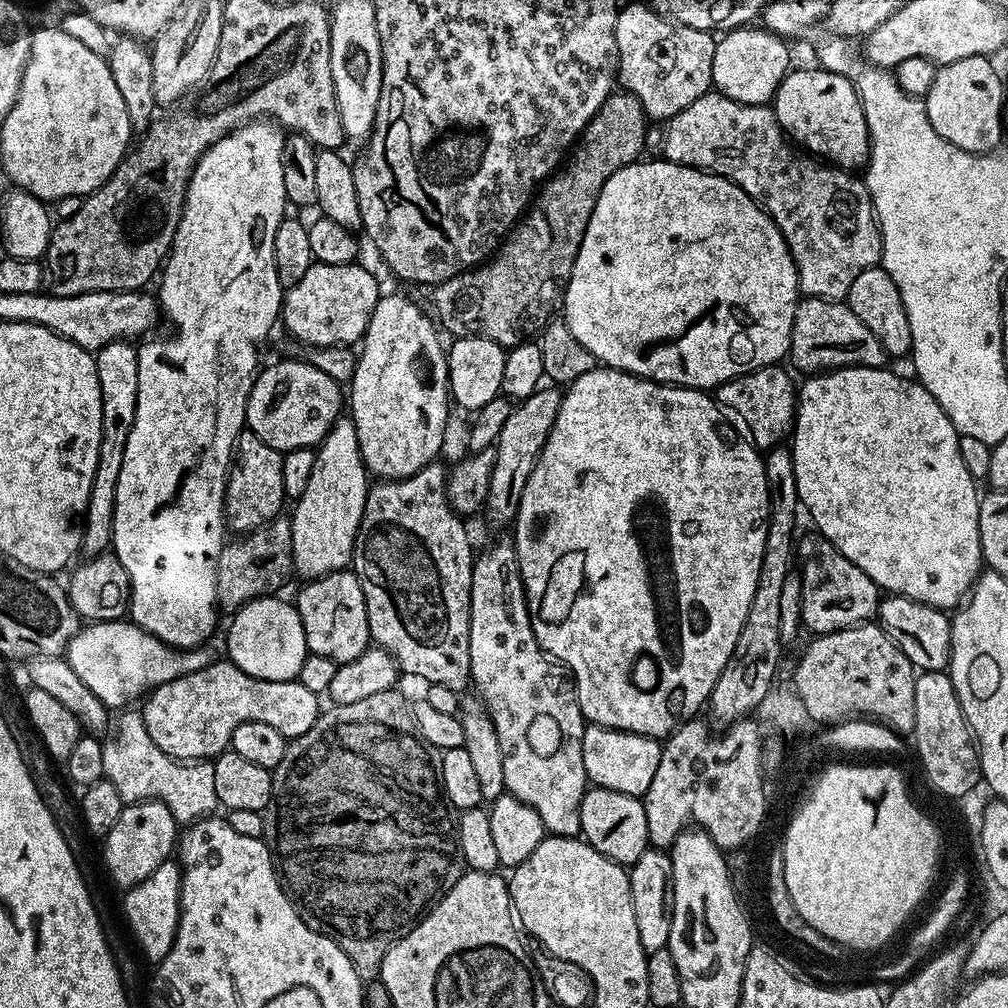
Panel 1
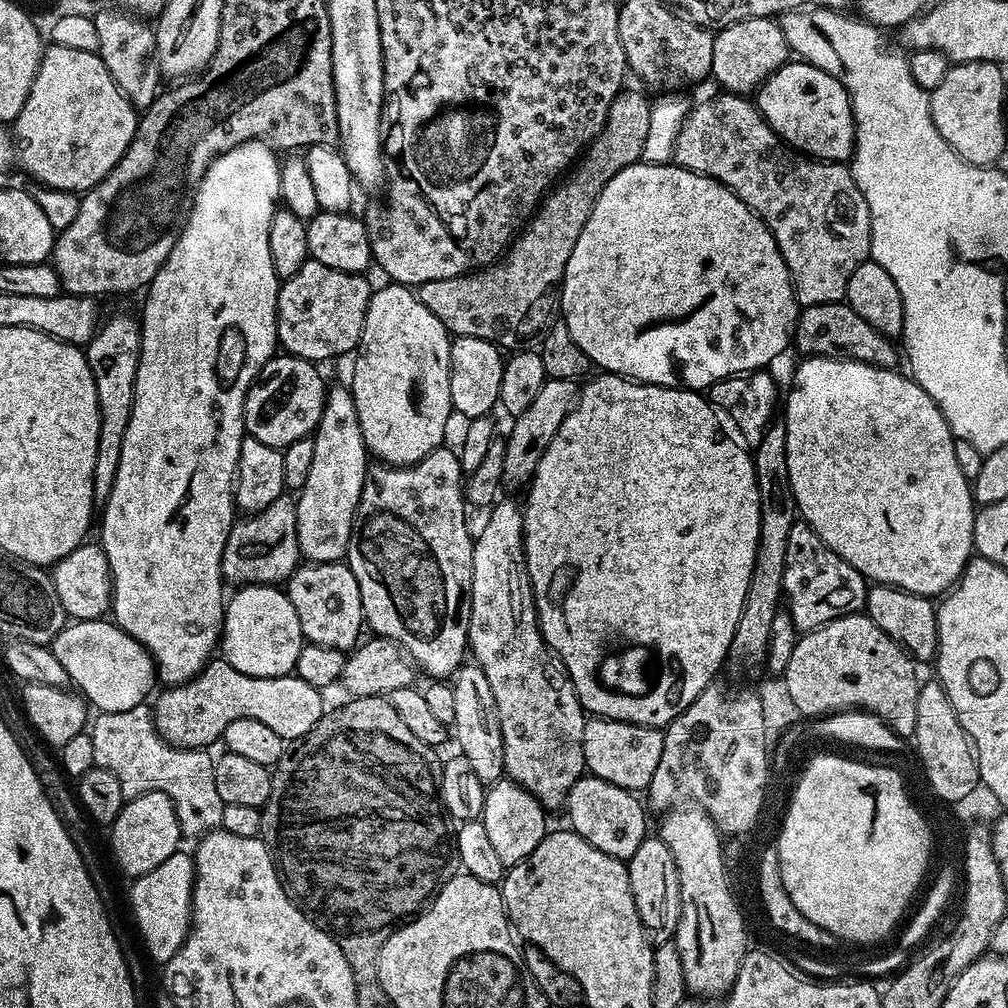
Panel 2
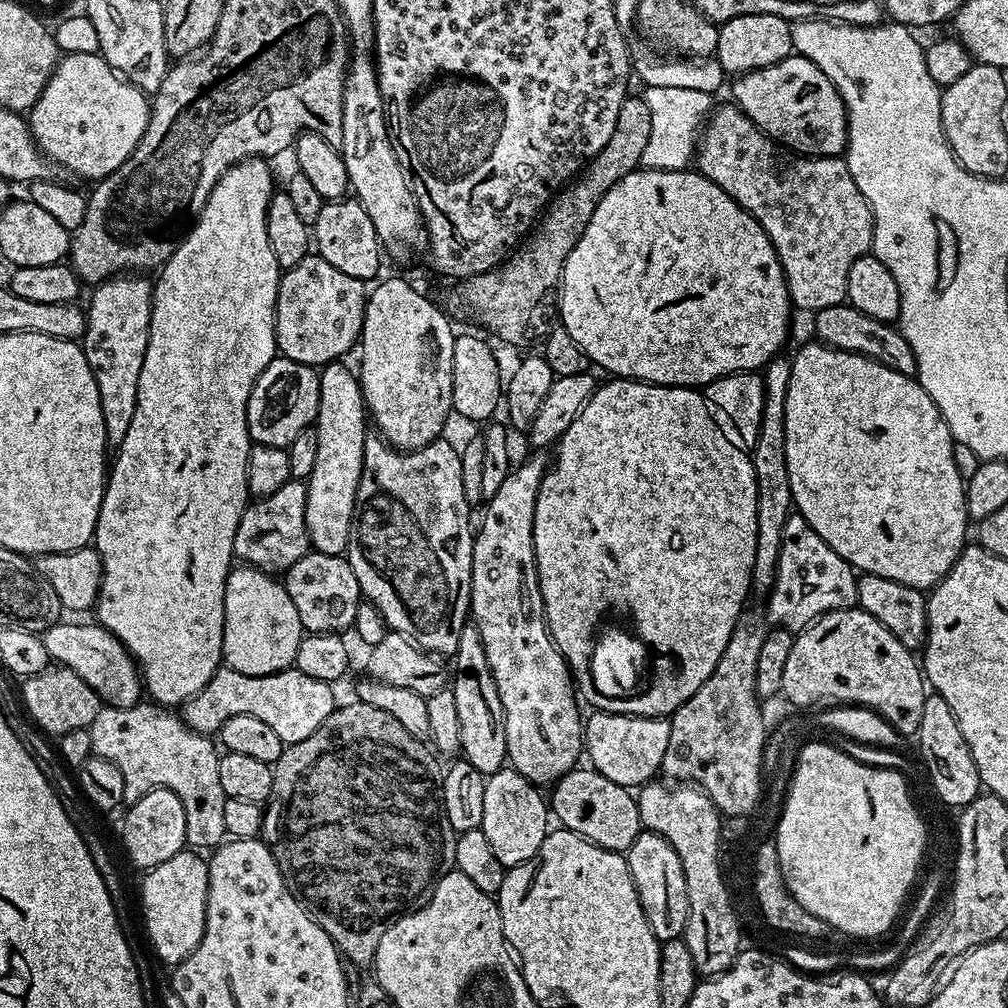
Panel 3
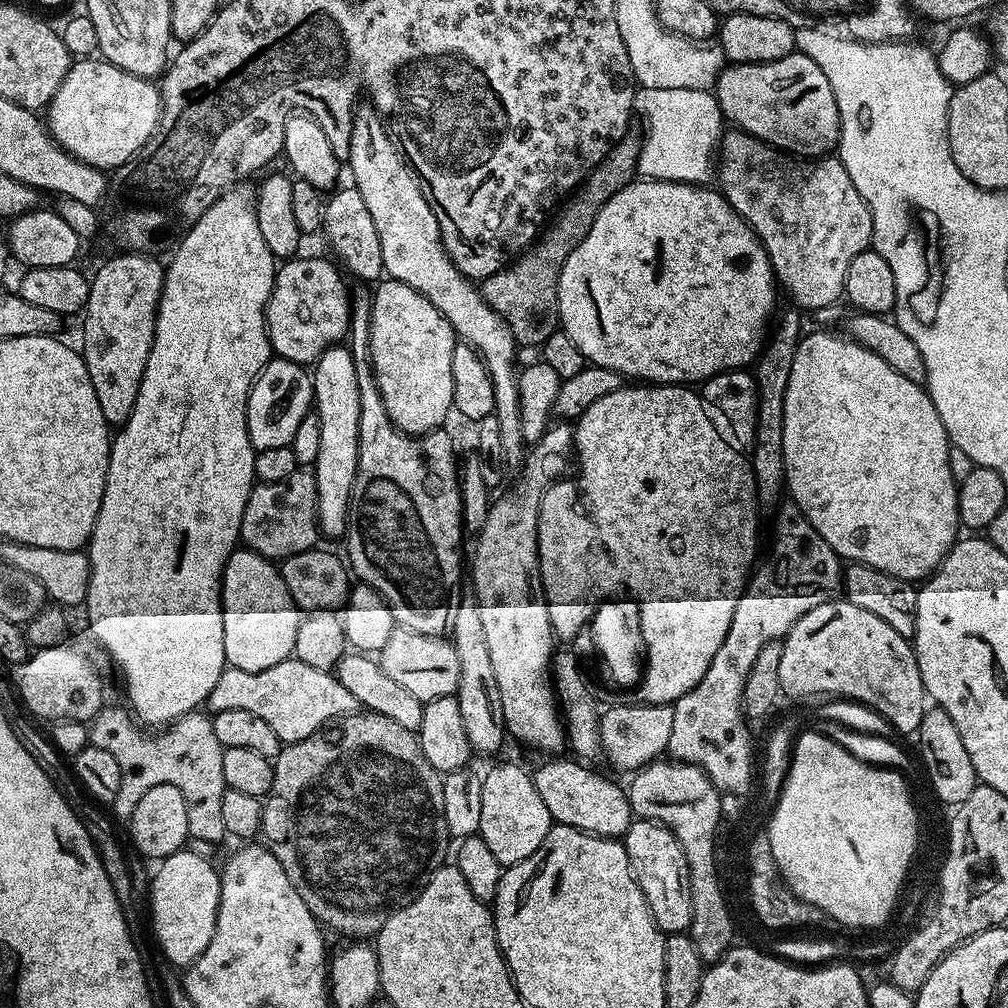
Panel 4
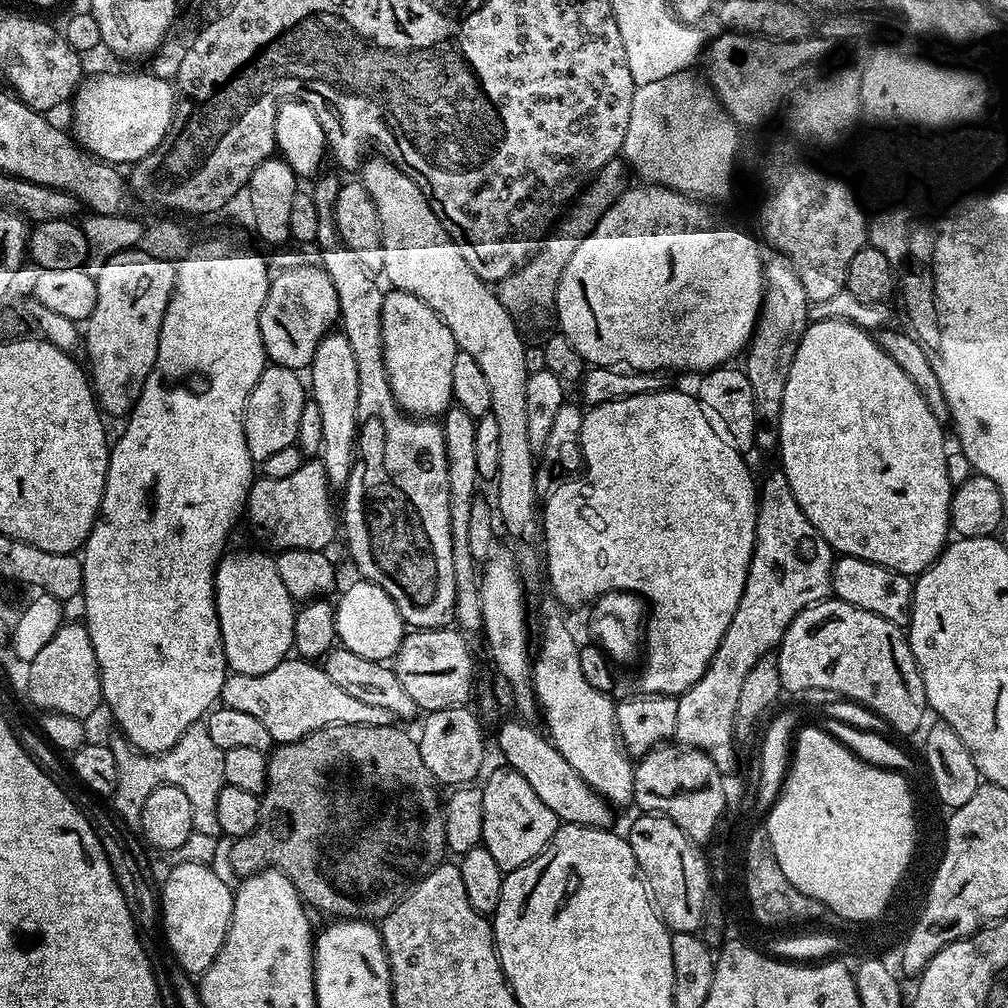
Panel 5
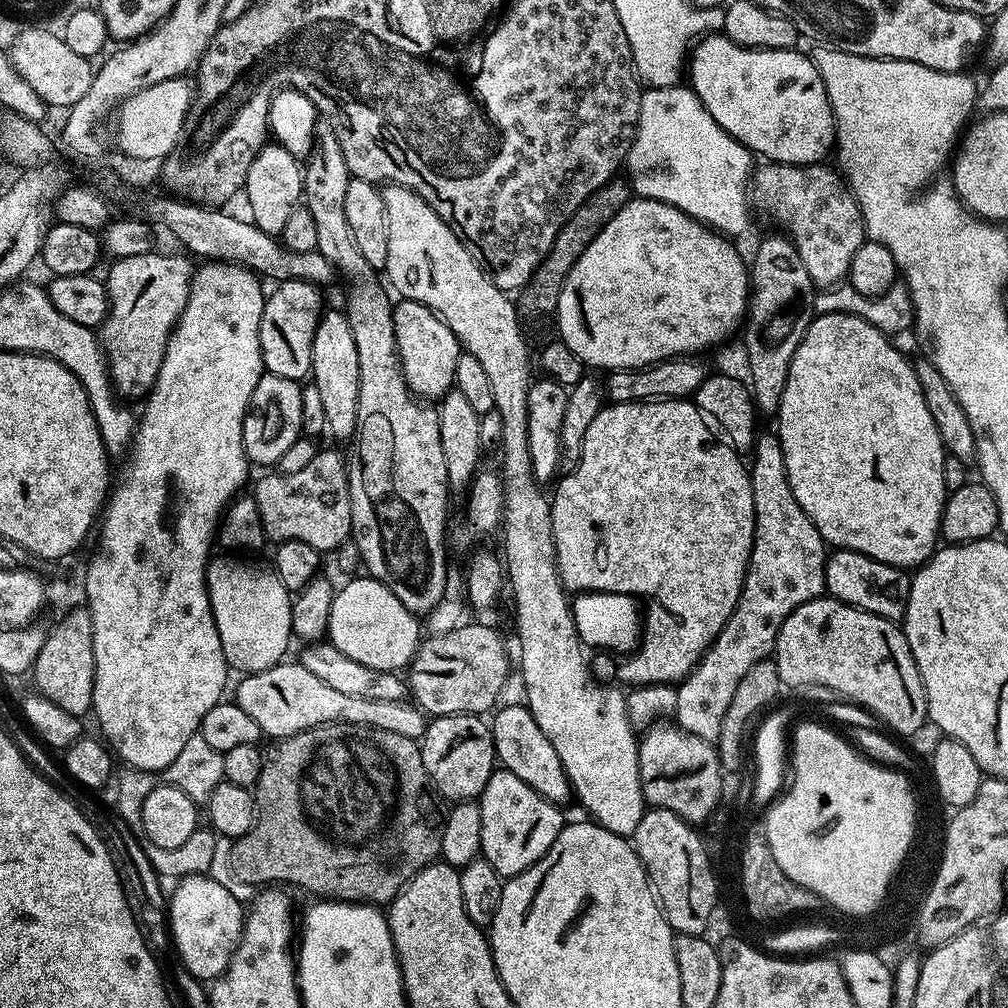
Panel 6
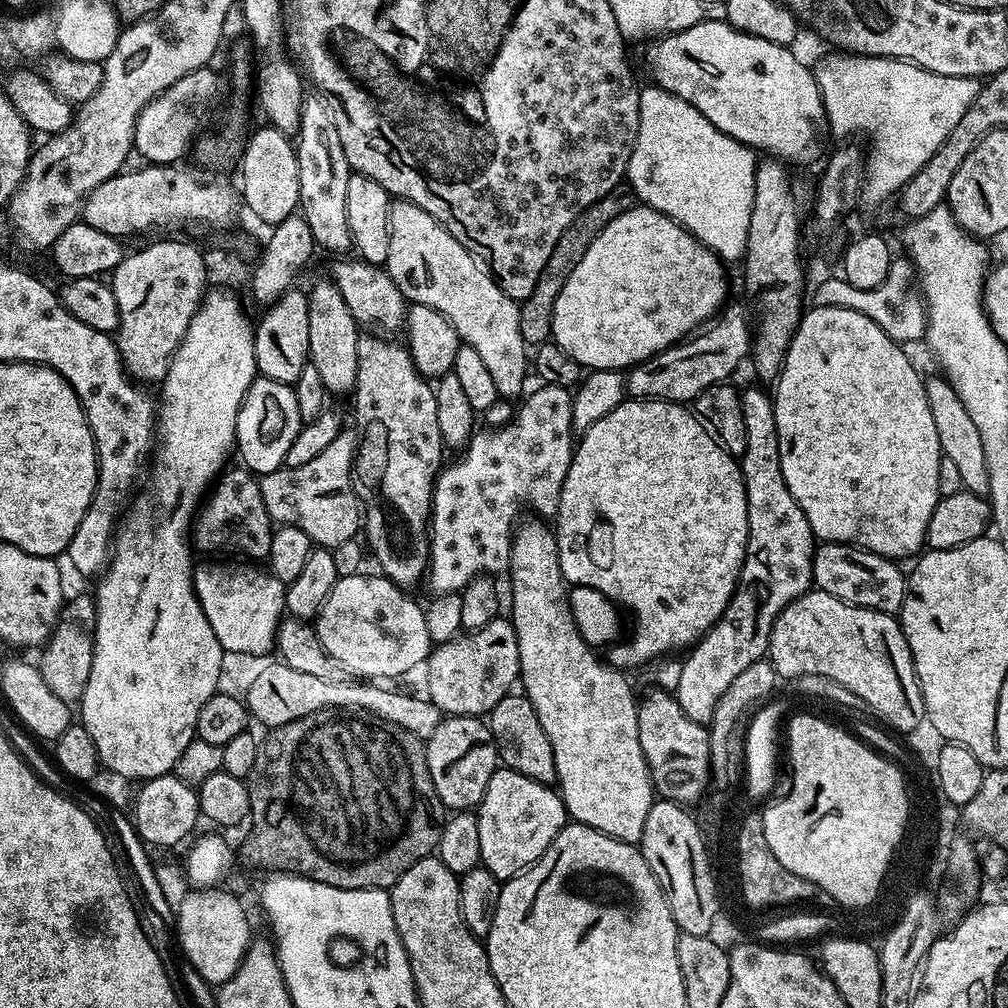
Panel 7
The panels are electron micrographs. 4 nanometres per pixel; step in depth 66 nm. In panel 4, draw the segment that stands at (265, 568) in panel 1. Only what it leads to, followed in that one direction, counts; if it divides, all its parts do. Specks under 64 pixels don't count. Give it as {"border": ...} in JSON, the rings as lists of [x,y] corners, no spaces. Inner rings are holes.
{"border":[[[297,470],[281,480],[260,482],[253,487],[240,527],[240,538],[247,551],[283,562],[289,556],[317,547],[316,539],[321,536],[315,471]]]}

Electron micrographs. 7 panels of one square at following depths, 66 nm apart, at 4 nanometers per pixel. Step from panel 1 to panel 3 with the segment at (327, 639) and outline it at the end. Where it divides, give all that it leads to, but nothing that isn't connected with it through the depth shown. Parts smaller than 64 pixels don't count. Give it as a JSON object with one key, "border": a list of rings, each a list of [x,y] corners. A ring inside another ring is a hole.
{"border":[[[309,550],[294,566],[283,573],[282,583],[290,594],[290,602],[298,609],[300,625],[305,633],[334,632],[343,633],[343,628],[351,629],[362,603],[358,578],[344,556],[322,554]]]}

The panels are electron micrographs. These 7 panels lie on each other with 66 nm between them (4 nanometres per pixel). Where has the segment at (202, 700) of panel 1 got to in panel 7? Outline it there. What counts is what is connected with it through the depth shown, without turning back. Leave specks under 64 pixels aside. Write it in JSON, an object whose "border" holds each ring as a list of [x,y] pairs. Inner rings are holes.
{"border":[[[275,662],[264,668],[252,680],[248,688],[246,703],[249,713],[271,730],[286,722],[306,718],[315,712],[325,710],[359,710],[365,717],[375,718],[385,724],[414,734],[414,738],[427,742],[430,734],[438,730],[442,713],[429,698],[407,696],[404,692],[395,692],[392,686],[381,686],[376,682],[351,682],[347,679],[314,678],[314,674],[301,674],[299,670],[290,670],[283,662]],[[344,680],[345,681],[344,681]],[[352,683],[352,684],[350,684]],[[356,708],[361,708],[356,709]],[[364,711],[364,712],[363,712]]]}

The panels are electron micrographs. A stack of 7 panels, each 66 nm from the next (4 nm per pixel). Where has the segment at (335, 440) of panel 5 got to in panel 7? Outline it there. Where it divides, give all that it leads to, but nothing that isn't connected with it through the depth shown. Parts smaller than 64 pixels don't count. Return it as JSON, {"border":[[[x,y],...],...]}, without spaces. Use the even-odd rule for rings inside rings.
{"border":[[[325,278],[307,293],[310,310],[310,342],[308,358],[322,377],[322,386],[330,394],[351,393],[356,386],[358,370],[358,325],[350,314],[340,291],[331,279]]]}

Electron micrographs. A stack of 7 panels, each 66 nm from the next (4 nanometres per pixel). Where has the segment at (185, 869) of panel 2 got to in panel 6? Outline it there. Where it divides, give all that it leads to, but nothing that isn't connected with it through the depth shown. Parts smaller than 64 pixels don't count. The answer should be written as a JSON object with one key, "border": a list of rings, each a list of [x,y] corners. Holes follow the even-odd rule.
{"border":[[[212,874],[183,877],[177,888],[170,892],[167,901],[170,940],[176,943],[179,963],[183,964],[194,978],[211,982],[228,968],[230,958],[244,929],[245,905],[224,884],[219,884]]]}

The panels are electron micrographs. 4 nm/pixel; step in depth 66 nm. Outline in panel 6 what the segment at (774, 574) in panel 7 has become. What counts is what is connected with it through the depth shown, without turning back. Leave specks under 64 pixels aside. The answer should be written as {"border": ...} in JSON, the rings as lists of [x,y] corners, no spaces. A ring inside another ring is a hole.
{"border":[[[761,431],[755,437],[750,453],[750,490],[754,490],[754,518],[756,529],[752,539],[752,553],[748,559],[748,573],[744,576],[744,585],[740,591],[738,602],[722,630],[716,636],[704,655],[700,657],[695,668],[679,681],[676,693],[678,706],[674,713],[675,723],[682,730],[694,734],[709,742],[716,742],[722,730],[723,718],[727,707],[734,698],[734,692],[742,678],[749,673],[755,663],[769,659],[776,647],[776,635],[789,614],[798,606],[825,595],[824,565],[826,545],[812,519],[798,506],[798,498],[790,490],[790,482],[786,478],[786,462],[782,454],[780,437],[775,431]]]}

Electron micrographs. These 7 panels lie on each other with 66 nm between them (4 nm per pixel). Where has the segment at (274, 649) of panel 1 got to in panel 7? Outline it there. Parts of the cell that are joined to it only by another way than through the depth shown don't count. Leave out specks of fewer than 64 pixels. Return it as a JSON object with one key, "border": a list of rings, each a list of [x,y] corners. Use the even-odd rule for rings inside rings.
{"border":[[[212,562],[195,565],[192,581],[198,602],[225,653],[264,656],[273,651],[276,631],[285,615],[284,585],[271,571],[248,562]]]}

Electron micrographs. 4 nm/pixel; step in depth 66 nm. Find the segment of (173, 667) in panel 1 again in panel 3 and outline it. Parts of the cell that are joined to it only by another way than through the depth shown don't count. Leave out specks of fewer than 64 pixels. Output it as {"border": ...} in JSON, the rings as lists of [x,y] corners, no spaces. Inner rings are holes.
{"border":[[[60,620],[42,634],[49,659],[71,669],[91,689],[99,694],[105,705],[114,707],[131,707],[141,701],[144,687],[135,661],[127,648],[112,632],[101,627],[99,623],[80,624]]]}

